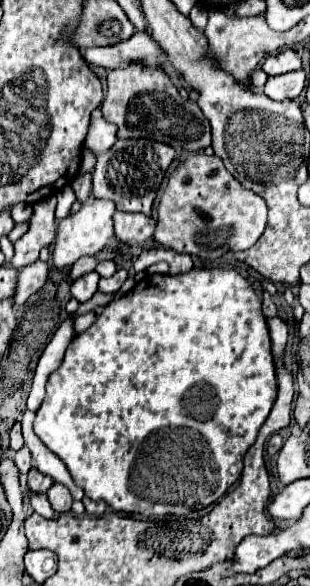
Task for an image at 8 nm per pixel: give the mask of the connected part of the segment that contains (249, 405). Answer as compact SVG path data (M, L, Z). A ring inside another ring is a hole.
M190 269L188 273L180 275L146 275L124 297L108 303L92 327L72 339L62 365L46 381L46 397L36 413L34 433L66 463L72 479L84 489L86 497L94 501L102 499L114 511L128 515L184 515L196 505L206 507L216 503L228 491L228 487L240 479L242 459L248 447L256 441L258 429L270 415L276 395L276 367L266 317L262 313L262 299L256 295L248 279L234 269Z

